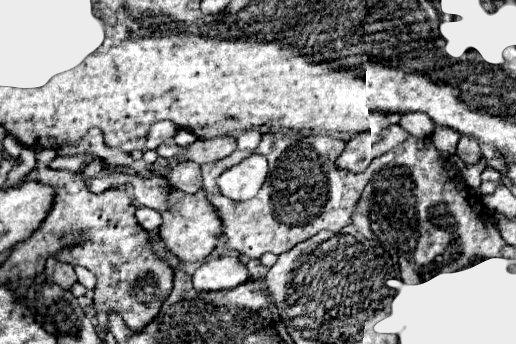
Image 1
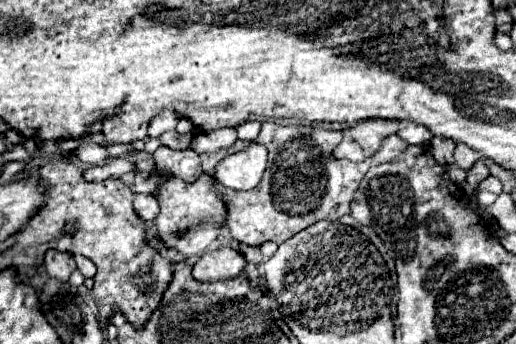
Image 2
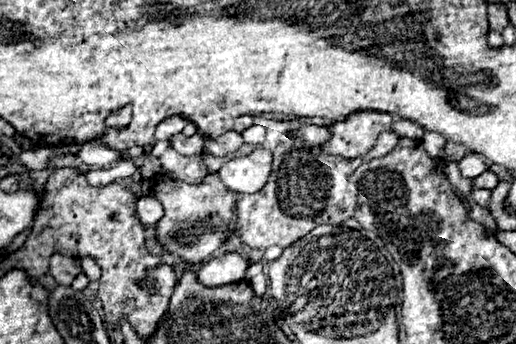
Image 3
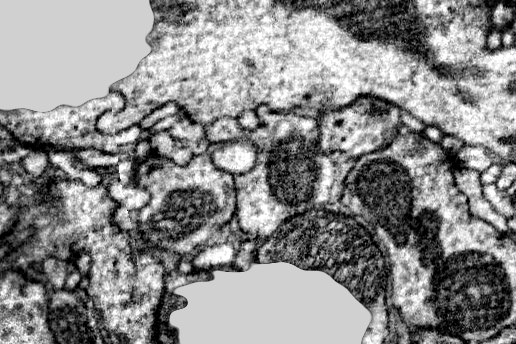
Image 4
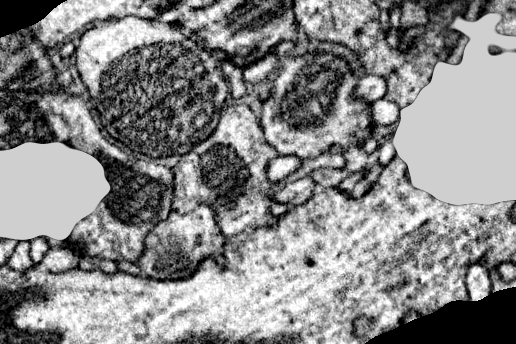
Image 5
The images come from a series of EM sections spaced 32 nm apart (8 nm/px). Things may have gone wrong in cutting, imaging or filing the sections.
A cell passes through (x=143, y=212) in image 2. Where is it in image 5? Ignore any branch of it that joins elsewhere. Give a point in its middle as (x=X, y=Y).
(x=372, y=87)

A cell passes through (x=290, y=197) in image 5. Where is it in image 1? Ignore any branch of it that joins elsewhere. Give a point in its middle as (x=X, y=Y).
(x=203, y=151)

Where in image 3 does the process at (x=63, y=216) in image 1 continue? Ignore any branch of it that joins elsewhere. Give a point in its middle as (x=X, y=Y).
(x=100, y=221)

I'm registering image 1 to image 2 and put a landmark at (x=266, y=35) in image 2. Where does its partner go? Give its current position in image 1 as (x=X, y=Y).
(x=265, y=45)

